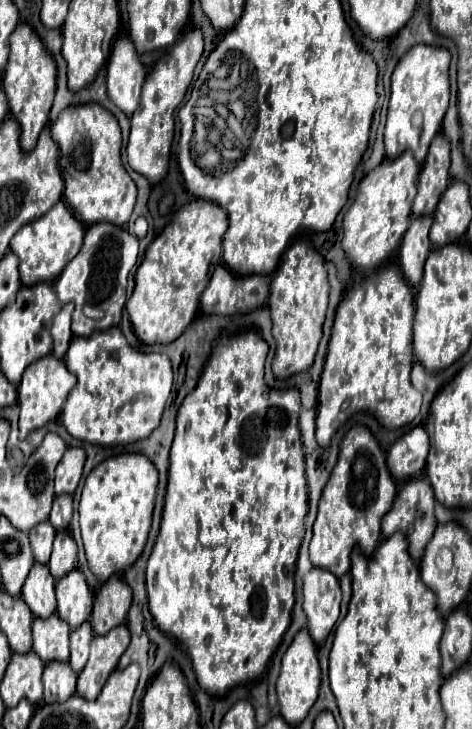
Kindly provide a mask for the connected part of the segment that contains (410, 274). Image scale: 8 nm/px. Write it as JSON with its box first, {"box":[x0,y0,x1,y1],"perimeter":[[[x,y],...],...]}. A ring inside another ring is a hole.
{"box":[399,215,431,285],"perimeter":[[[413,215],[411,225],[407,233],[403,235],[403,241],[399,247],[401,271],[411,285],[419,285],[421,275],[423,275],[423,265],[431,249],[429,227],[431,227],[431,217]]]}

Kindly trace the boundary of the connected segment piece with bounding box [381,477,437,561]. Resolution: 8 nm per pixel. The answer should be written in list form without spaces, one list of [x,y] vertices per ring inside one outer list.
[[[413,477],[413,479],[409,479],[409,483],[401,485],[391,511],[385,515],[385,519],[381,523],[381,533],[383,533],[383,537],[389,537],[389,535],[401,531],[409,539],[409,553],[411,553],[411,557],[415,561],[419,561],[421,555],[423,555],[423,551],[425,551],[425,545],[433,537],[435,527],[437,527],[437,519],[435,519],[433,489],[429,487],[427,479]]]

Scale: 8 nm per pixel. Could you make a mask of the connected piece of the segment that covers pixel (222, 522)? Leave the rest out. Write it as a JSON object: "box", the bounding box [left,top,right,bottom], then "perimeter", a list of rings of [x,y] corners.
{"box":[147,329,309,695],"perimeter":[[[253,329],[245,333],[237,333],[237,335],[223,333],[213,343],[211,357],[197,381],[197,387],[185,397],[177,413],[177,429],[175,429],[173,447],[171,447],[169,485],[167,485],[167,495],[165,495],[163,519],[161,519],[161,529],[159,529],[153,553],[147,563],[147,595],[149,595],[151,615],[163,633],[171,633],[173,637],[185,643],[189,657],[193,661],[197,683],[211,695],[223,695],[231,687],[245,683],[245,681],[253,681],[265,671],[285,629],[289,627],[293,601],[295,601],[293,575],[295,575],[295,561],[297,561],[297,553],[299,553],[299,545],[301,545],[301,537],[305,529],[303,519],[307,515],[307,499],[309,499],[307,479],[305,479],[305,453],[303,453],[301,433],[297,425],[301,401],[299,401],[299,389],[279,391],[279,389],[267,387],[263,379],[267,353],[269,353],[267,343]]]}

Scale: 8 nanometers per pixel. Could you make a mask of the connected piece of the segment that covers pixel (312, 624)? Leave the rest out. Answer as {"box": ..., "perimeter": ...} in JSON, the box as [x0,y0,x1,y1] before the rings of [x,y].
{"box":[303,567,341,643],"perimeter":[[[313,567],[303,577],[303,609],[307,613],[307,629],[315,643],[325,641],[339,617],[341,585],[339,579],[321,567]]]}

